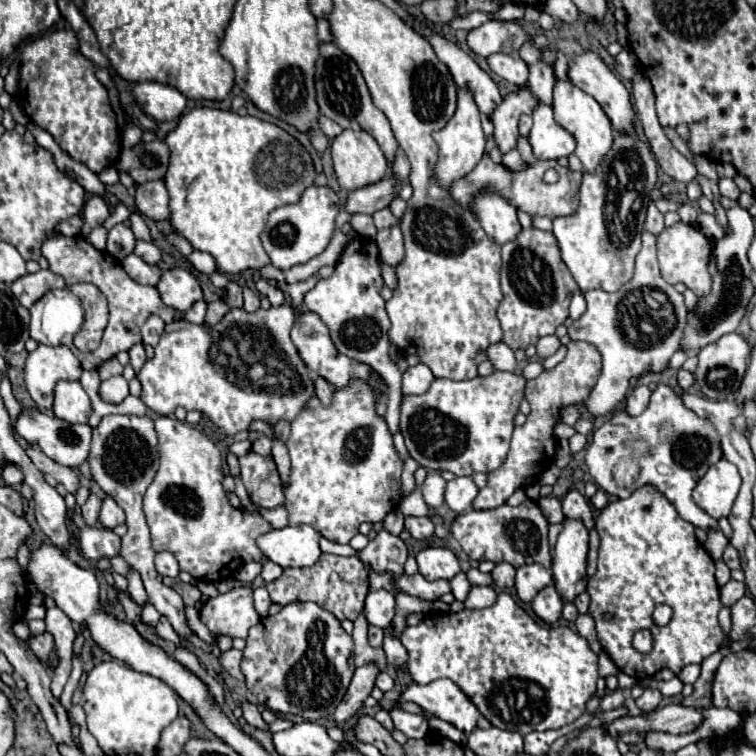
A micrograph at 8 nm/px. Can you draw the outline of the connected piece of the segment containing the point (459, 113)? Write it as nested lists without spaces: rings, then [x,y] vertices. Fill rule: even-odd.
[[[467,85],[459,89],[455,115],[441,131],[437,131],[433,135],[433,139],[439,145],[439,161],[435,165],[435,175],[439,179],[439,185],[449,189],[455,179],[461,179],[471,169],[475,169],[475,165],[481,161],[483,151],[485,151],[485,135],[481,129],[481,111],[473,99],[473,91]]]

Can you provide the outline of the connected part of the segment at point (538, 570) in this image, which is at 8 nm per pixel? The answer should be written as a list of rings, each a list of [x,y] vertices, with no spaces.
[[[539,563],[517,567],[515,589],[517,589],[517,595],[521,601],[531,601],[549,583],[553,583],[553,575],[549,569],[541,567]]]

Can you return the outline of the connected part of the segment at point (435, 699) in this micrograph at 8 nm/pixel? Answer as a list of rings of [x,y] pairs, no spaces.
[[[447,679],[433,681],[429,685],[411,683],[397,701],[417,703],[427,713],[455,725],[463,733],[473,731],[477,727],[477,719],[481,717],[467,695],[463,695],[463,691],[459,691],[459,687],[455,687],[455,683],[449,683]]]

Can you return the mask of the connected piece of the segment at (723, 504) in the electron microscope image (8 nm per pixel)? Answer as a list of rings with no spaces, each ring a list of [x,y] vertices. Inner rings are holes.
[[[721,457],[699,479],[697,487],[693,489],[693,501],[713,519],[721,519],[731,513],[739,487],[741,487],[741,477],[737,467]]]

